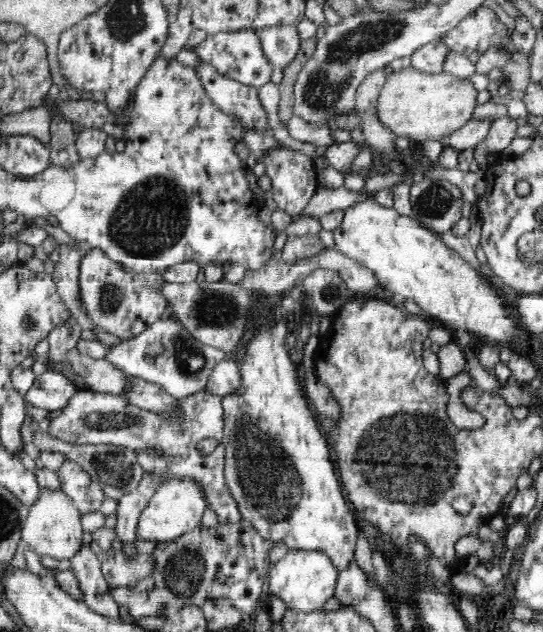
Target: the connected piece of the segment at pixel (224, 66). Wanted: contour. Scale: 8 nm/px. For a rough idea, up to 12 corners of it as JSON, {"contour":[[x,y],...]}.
{"contour":[[254,30],[207,34],[191,47],[218,74],[270,82],[272,64]]}

